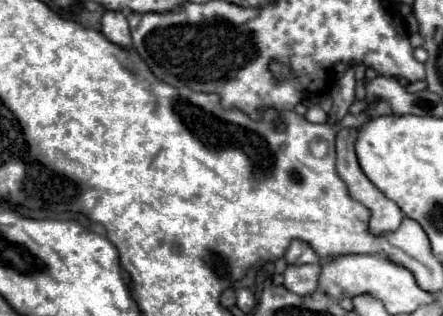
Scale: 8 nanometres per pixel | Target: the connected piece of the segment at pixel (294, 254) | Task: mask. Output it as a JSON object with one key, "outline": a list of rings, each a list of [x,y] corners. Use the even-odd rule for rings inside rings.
{"outline":[[[294,239],[286,251],[286,263],[290,265],[302,265],[302,263],[318,263],[318,255],[312,251],[312,247],[302,241],[302,239]]]}

